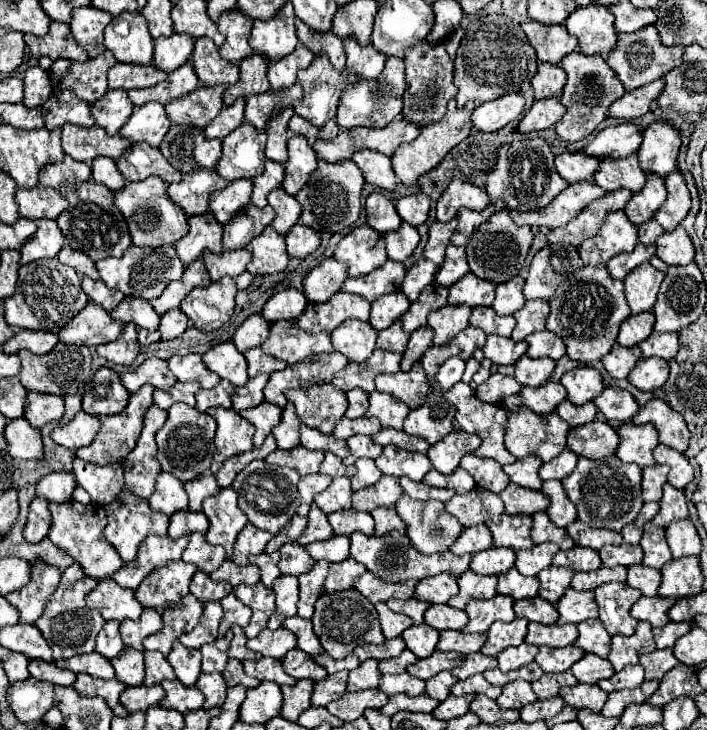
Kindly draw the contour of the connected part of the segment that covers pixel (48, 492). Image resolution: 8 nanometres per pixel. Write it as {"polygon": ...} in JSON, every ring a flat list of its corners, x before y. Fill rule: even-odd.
{"polygon":[[50,473,36,483,36,495,50,503,66,503,76,487,74,473]]}

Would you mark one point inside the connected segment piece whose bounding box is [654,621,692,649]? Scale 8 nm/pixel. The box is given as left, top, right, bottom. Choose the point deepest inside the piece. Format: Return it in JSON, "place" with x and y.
{"place":[666,636]}

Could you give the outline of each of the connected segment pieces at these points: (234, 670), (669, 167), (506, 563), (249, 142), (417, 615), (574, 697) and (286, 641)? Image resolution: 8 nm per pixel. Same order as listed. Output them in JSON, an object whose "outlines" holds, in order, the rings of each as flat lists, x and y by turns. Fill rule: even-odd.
{"outlines":[[[230,659,230,661,228,661,228,667,226,667,226,671,224,671,222,675,224,675,228,687,234,687,234,685,258,687,258,685,260,685,258,679,254,679,254,677,250,677,250,675,244,673,244,669,242,669,242,661,238,661,238,659]],[[656,121,644,131,644,141,638,149,640,169,644,173,654,173,666,177,676,169,678,149,680,149,680,133,664,123]],[[492,547,472,555,470,569,478,575,500,575,514,567,516,551,510,547]],[[242,123,222,139,222,157,216,165,216,173,226,181,254,179,262,173,266,161,264,143,264,131,256,131,256,127,250,127,250,123]],[[416,597,406,599,406,601,402,601,402,599,390,599,390,601,386,601,386,605,388,605,392,611,396,611,396,613,408,615,408,617,414,621,414,625,424,623,424,611,430,607,426,601,420,601,420,599,416,599]],[[574,685,574,687,562,687,560,689,560,697,564,699,564,703,574,709,590,709,594,713,600,713,602,711,602,705,606,703,606,697,608,693,604,693,598,685]],[[264,629,258,637,248,639,248,649,262,653,264,657,274,657,274,659,284,659,284,655,288,651,292,651,296,647,296,639,290,631,286,629]]]}

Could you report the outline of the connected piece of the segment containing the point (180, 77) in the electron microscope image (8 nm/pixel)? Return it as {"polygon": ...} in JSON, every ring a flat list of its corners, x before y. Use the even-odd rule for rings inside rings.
{"polygon":[[188,61,182,67,178,67,176,71,168,73,168,77,162,83,148,87,148,89,132,89,128,93,128,97,136,107,140,107,148,101,168,103,168,101,174,101,174,99,180,99,180,97,192,93,196,87,198,87,198,77,194,75,192,63]]}

